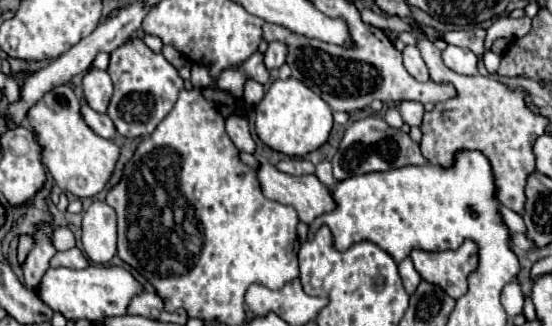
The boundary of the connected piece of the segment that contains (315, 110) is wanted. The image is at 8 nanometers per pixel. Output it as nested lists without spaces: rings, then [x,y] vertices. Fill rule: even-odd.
[[[293,77],[285,81],[283,79],[273,81],[261,103],[255,107],[255,133],[265,145],[285,155],[303,157],[319,149],[327,141],[331,127],[333,127],[331,107],[307,85]]]

